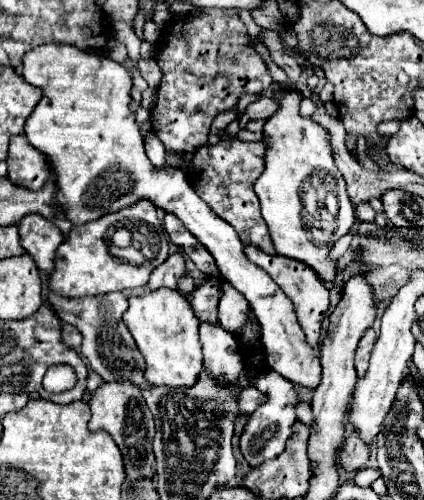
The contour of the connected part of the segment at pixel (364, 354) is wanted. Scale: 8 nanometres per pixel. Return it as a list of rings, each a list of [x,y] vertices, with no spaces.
[[[368,328],[356,348],[356,370],[358,372],[366,372],[368,368],[368,360],[370,360],[370,352],[372,352],[372,344],[376,340],[376,334],[372,328]]]

